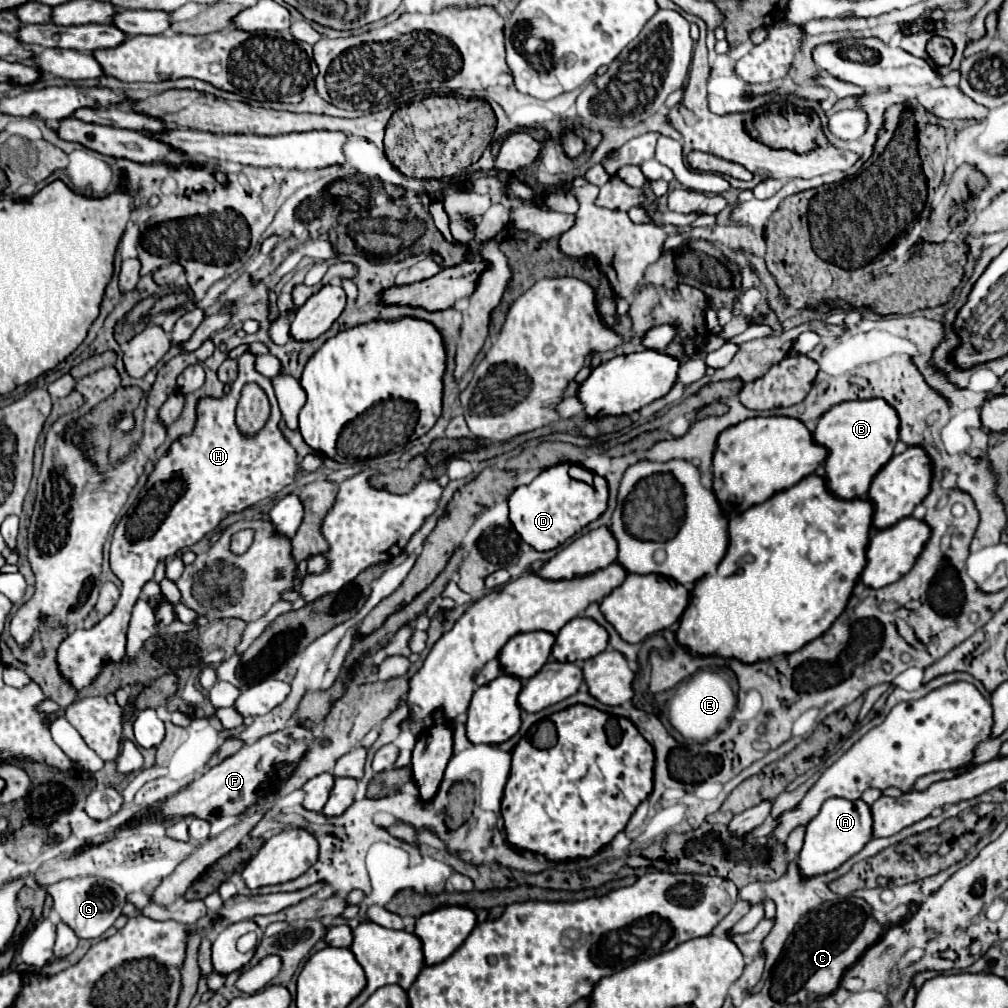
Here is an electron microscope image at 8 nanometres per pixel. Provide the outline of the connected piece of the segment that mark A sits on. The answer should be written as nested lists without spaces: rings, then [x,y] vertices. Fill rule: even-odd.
[[[830,798],[822,804],[818,816],[814,816],[806,828],[804,846],[800,850],[800,870],[804,876],[826,874],[836,870],[850,856],[860,852],[872,838],[872,812],[864,800],[846,800],[846,798]]]

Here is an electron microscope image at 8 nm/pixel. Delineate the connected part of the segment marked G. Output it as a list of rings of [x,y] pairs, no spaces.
[[[88,876],[62,880],[54,886],[48,886],[46,890],[54,898],[54,910],[58,912],[58,916],[76,932],[78,938],[100,938],[122,914],[122,908],[126,904],[126,892],[116,882],[106,878]]]

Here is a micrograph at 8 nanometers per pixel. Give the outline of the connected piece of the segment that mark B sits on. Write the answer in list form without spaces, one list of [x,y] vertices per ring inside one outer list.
[[[882,398],[842,402],[830,408],[816,426],[814,438],[818,444],[830,450],[826,458],[826,480],[828,488],[844,500],[862,498],[868,494],[872,478],[878,470],[892,458],[894,446],[898,442],[898,414]]]

